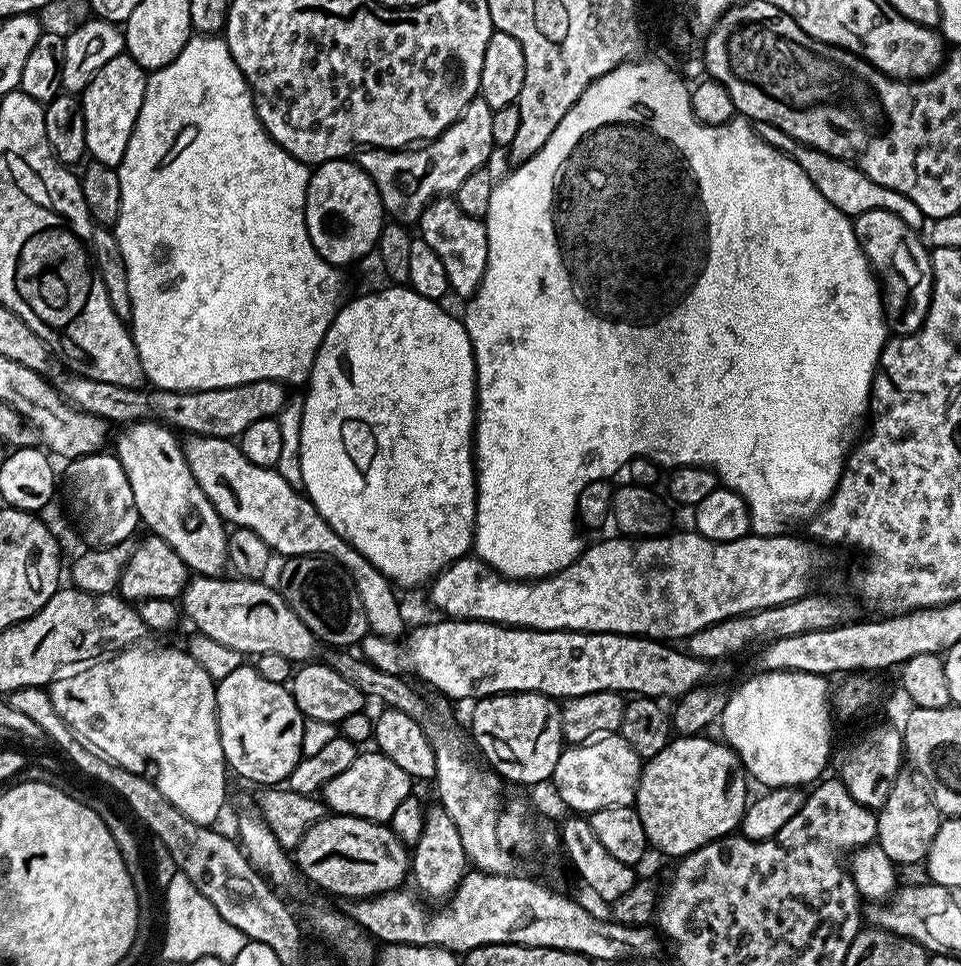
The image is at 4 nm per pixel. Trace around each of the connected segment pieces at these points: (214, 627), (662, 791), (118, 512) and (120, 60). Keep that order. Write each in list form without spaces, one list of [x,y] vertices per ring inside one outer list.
[[[193,575],[184,586],[184,591],[178,597],[178,603],[186,620],[189,620],[202,635],[232,652],[249,652],[252,658],[269,652],[270,654],[282,654],[282,658],[290,658],[294,662],[308,662],[318,647],[318,641],[312,635],[312,631],[294,614],[284,601],[283,595],[276,592],[270,585],[260,580],[245,580],[243,578],[231,578],[224,580],[220,576]]]
[[[701,734],[699,736],[677,735],[675,738],[669,740],[666,747],[658,750],[658,754],[647,757],[643,761],[640,769],[640,780],[636,783],[636,803],[634,807],[638,818],[642,822],[642,830],[646,830],[646,838],[653,849],[657,848],[658,851],[665,852],[666,855],[673,856],[673,858],[688,856],[694,850],[698,850],[715,840],[720,840],[724,836],[733,835],[739,829],[740,820],[744,817],[744,810],[750,803],[750,795],[748,796],[748,784],[750,785],[750,780],[745,773],[739,756],[728,747],[727,743],[721,742],[719,739],[717,740],[711,740],[708,734]]]
[[[101,450],[89,456],[79,456],[77,460],[67,461],[68,469],[62,472],[62,484],[68,487],[68,508],[84,535],[85,545],[93,548],[109,548],[124,540],[135,537],[136,528],[141,527],[138,506],[134,506],[134,490],[130,490],[130,478],[126,478],[126,470],[122,470],[120,459],[108,450]]]
[[[121,54],[118,58],[110,58],[110,62],[106,62],[106,66],[102,66],[102,70],[98,70],[98,74],[94,74],[94,78],[86,85],[82,103],[87,155],[92,160],[114,169],[120,167],[122,154],[126,154],[126,146],[130,142],[130,134],[134,134],[134,122],[138,122],[138,110],[142,110],[147,81],[146,69],[134,62],[132,56]]]

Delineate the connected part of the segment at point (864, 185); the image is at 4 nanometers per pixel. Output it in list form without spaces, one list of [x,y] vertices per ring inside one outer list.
[[[755,122],[754,127],[756,133],[762,138],[762,142],[774,146],[774,150],[786,154],[786,158],[798,162],[798,166],[802,166],[806,178],[810,178],[810,182],[814,182],[814,186],[818,186],[818,194],[822,194],[822,198],[826,198],[834,206],[838,206],[838,210],[842,210],[848,217],[855,218],[866,210],[890,210],[890,214],[898,214],[898,218],[902,218],[902,222],[906,222],[906,226],[917,230],[925,227],[926,218],[922,214],[922,210],[918,210],[918,206],[914,206],[914,202],[910,202],[910,198],[906,198],[906,194],[898,194],[898,190],[878,186],[878,182],[866,178],[866,174],[862,174],[852,164],[790,138],[790,134],[786,134],[786,130],[778,130],[778,126],[770,126],[766,122]]]

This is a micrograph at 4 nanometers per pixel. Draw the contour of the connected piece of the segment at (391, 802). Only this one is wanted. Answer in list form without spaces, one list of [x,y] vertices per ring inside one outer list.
[[[379,750],[361,751],[342,774],[337,774],[324,784],[322,799],[333,813],[342,816],[357,816],[363,820],[391,821],[394,809],[402,798],[413,795],[414,781],[402,770],[402,766],[390,762]]]

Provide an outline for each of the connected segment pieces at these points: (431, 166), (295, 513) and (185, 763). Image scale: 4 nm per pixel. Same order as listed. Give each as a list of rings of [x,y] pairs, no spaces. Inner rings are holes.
[[[482,99],[468,103],[464,115],[454,121],[438,138],[423,146],[410,148],[361,148],[355,153],[355,163],[374,182],[380,192],[385,213],[393,221],[412,226],[419,221],[424,207],[441,196],[452,196],[470,178],[470,174],[485,167],[494,153],[490,122],[493,108]]]
[[[192,436],[182,444],[184,457],[198,482],[202,494],[210,498],[214,510],[232,528],[254,530],[262,542],[280,558],[293,556],[326,556],[347,572],[354,590],[358,590],[358,599],[362,601],[362,610],[366,610],[366,622],[373,636],[385,636],[391,640],[403,637],[404,612],[400,609],[397,589],[391,580],[387,580],[360,551],[346,538],[339,536],[318,514],[311,500],[300,488],[290,486],[286,478],[275,468],[254,466],[246,454],[242,454],[235,439],[223,440],[217,436]]]
[[[133,646],[123,649],[107,658],[97,659],[79,670],[69,671],[67,674],[61,674],[47,685],[48,697],[50,702],[54,702],[54,710],[76,731],[76,735],[88,745],[89,748],[97,751],[100,755],[112,760],[120,768],[127,772],[133,772],[139,776],[147,776],[158,790],[162,790],[162,798],[166,798],[186,818],[199,824],[215,825],[216,819],[220,816],[220,811],[224,808],[224,795],[228,792],[229,769],[224,763],[224,751],[222,750],[222,738],[220,737],[220,727],[218,726],[218,714],[216,713],[216,685],[217,681],[212,680],[212,676],[191,656],[188,652],[183,652],[180,648],[144,648],[145,646]]]

